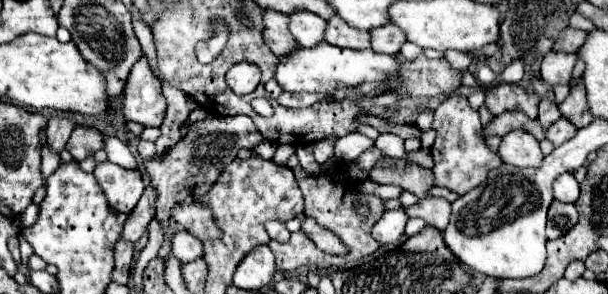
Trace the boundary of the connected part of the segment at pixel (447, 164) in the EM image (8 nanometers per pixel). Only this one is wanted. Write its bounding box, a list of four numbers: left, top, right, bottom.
[430,93,502,195]

